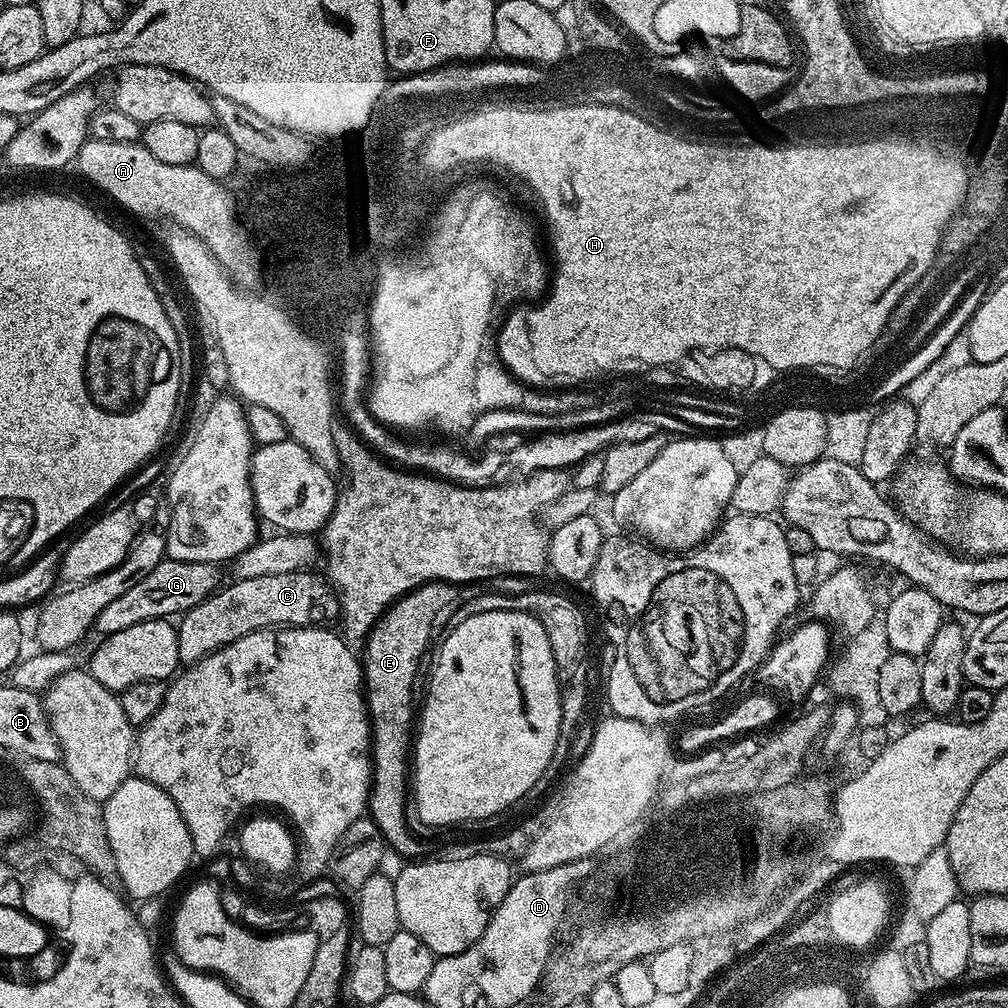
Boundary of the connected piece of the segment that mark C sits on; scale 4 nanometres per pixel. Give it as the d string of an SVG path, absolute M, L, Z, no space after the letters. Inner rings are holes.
M312 572L262 574L262 578L225 583L201 604L179 617L176 633L181 665L194 665L230 642L269 626L307 628L331 625L331 620L335 621L340 614L340 597L323 575L315 576Z

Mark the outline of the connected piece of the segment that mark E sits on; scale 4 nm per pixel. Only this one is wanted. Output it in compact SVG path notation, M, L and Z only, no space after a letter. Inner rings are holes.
M436 580L407 592L381 614L366 637L368 645L362 652L362 687L370 721L370 759L372 787L368 790L367 815L378 826L385 845L404 858L424 858L428 848L410 827L410 745L414 740L412 687L416 684L416 660L424 656L436 623L453 606L478 594L472 586L447 584Z

